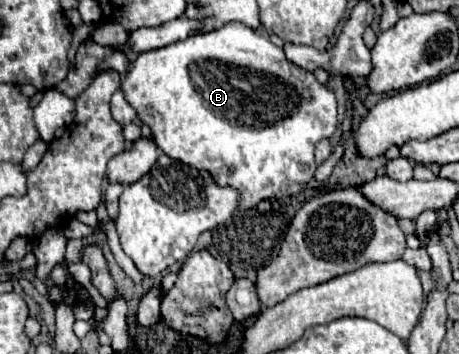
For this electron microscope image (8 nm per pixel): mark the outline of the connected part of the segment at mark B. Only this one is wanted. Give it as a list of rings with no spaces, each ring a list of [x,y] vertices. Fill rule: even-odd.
[[[233,22],[219,30],[199,32],[187,40],[141,52],[121,84],[125,100],[151,128],[155,144],[173,160],[179,160],[213,176],[217,186],[233,186],[239,192],[239,208],[255,208],[267,198],[289,198],[313,178],[315,144],[331,138],[339,126],[337,100],[331,88],[289,62],[281,48],[257,30]]]

